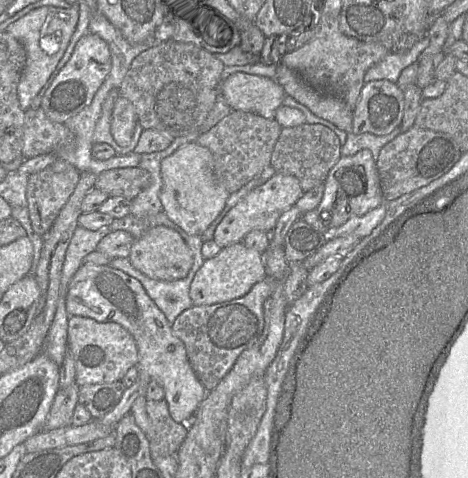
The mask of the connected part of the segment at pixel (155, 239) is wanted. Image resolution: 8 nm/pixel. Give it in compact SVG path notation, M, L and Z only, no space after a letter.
M155 226L135 239L129 255L132 266L155 280L173 281L185 278L193 265L193 255L181 235L166 226Z

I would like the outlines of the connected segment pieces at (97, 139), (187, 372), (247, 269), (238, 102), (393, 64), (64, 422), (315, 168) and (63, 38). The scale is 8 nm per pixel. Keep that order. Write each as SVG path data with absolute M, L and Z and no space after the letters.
M114 88L109 91L103 102L101 115L96 123L92 141L93 145L96 143L107 143L113 147L117 155L127 155L134 152L144 129L137 122L135 124L132 142L127 147L121 147L117 144L111 133L111 121L114 103L119 96L119 89Z
M83 263L69 282L66 310L69 316L78 315L97 322L118 323L135 339L139 353L137 368L142 394L134 401L130 413L148 439L153 436L153 427L146 411L145 391L151 381L163 387L164 399L173 420L190 425L208 391L191 367L184 343L173 334L171 324L164 313L137 279L108 265Z
M238 242L221 248L216 256L204 260L191 282L189 295L194 306L226 302L246 295L265 276L262 253Z
M235 72L222 85L222 94L232 110L256 113L274 119L286 96L273 78L252 72Z
M426 34L422 40L409 50L401 53L389 53L379 63L367 70L364 82L386 79L393 83L398 81L402 70L418 61L422 51L430 44L430 37Z
M76 383L60 388L54 397L43 430L53 430L72 425L72 416L78 404L79 388Z
M304 123L299 126L282 128L274 144L270 166L276 173L294 176L303 192L323 184L328 171L341 157L341 144L337 135L322 124Z
M78 4L69 9L42 6L30 11L8 26L6 31L19 40L27 53L26 65L18 85L18 98L22 110L30 109L33 99L48 81L65 53L78 22Z

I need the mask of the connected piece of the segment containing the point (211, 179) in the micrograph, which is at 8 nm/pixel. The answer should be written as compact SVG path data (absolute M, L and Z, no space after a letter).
M196 142L179 147L173 154L161 161L161 178L163 184L159 198L165 214L187 234L201 236L221 213L229 196L226 189L215 178L213 156L210 150Z

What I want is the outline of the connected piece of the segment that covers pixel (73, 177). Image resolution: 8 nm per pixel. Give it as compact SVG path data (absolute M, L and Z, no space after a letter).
M73 166L58 173L50 167L29 175L27 206L33 230L44 237L75 190L81 172Z

